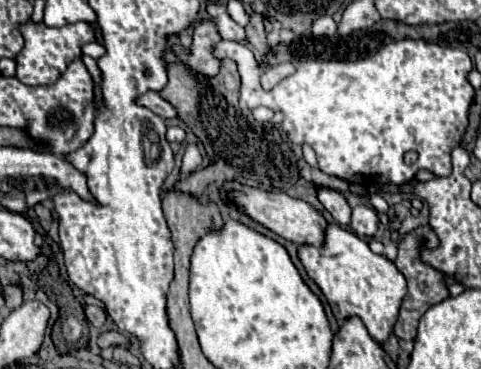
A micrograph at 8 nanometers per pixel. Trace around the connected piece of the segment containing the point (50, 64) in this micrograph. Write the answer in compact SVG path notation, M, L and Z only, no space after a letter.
M32 21L20 25L20 33L24 35L24 49L16 57L16 77L26 85L50 85L54 83L66 69L66 65L80 57L80 47L88 41L94 41L94 29L90 23L74 23L64 27L46 27L44 23L34 25Z

